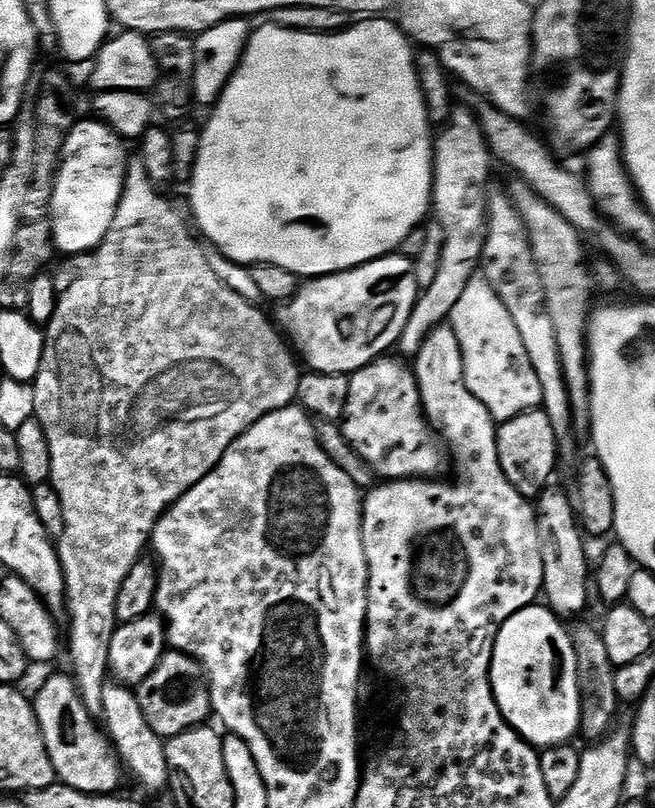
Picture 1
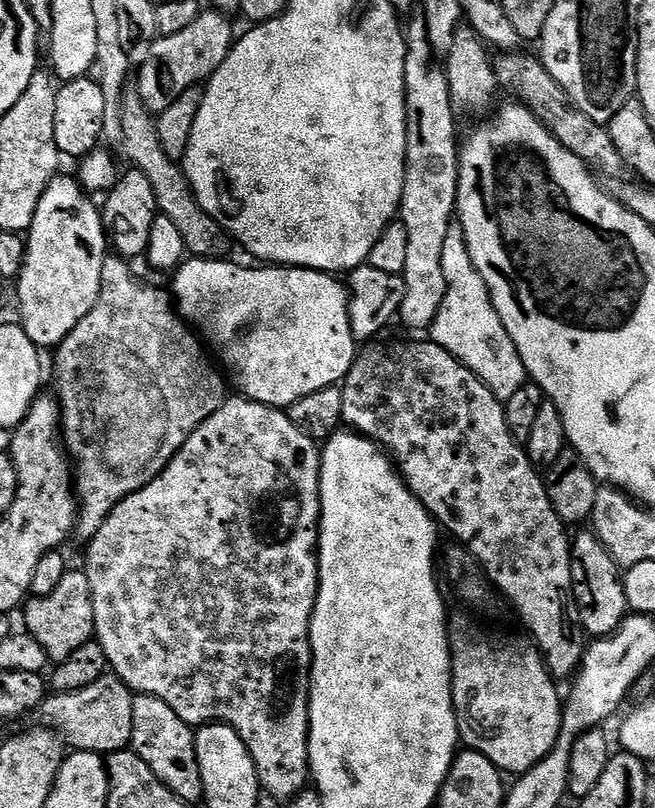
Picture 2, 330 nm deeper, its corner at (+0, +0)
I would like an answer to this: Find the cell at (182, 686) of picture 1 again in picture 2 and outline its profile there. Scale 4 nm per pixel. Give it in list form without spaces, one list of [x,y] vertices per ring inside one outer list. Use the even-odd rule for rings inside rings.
[[[105,674],[77,692],[61,692],[45,699],[38,709],[43,723],[50,726],[69,749],[77,752],[123,752],[131,745],[134,726],[133,691],[114,674]]]

